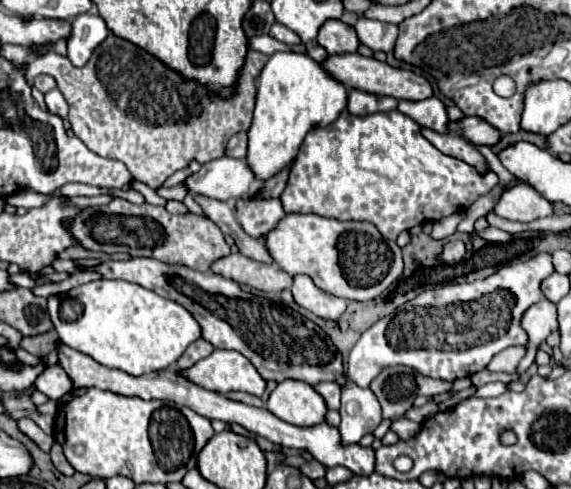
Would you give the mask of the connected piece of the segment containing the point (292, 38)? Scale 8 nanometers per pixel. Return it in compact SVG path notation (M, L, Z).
M274 24L274 28L270 30L270 36L274 36L280 42L286 42L286 44L298 44L300 42L300 36L282 24Z

